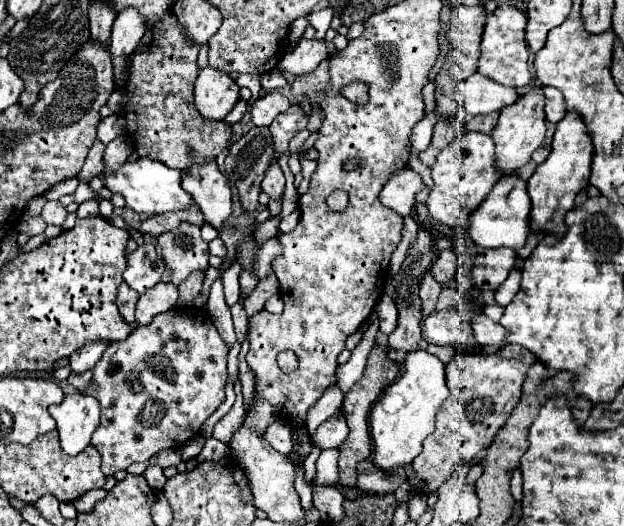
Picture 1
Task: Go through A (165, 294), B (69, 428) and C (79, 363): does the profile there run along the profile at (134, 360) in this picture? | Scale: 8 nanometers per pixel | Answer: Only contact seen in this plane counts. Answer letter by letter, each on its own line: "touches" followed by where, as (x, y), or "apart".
A: touches (157, 315)
B: touches (99, 415)
C: touches (101, 355)

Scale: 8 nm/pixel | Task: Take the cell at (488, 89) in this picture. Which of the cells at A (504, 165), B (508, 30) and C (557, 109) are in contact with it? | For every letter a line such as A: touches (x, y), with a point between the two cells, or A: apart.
A: touches (510, 104)
B: touches (495, 80)
C: apart

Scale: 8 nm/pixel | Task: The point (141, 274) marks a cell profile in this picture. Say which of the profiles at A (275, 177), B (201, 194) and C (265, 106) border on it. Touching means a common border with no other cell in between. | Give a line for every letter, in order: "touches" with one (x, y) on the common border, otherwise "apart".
A: apart
B: apart
C: apart

